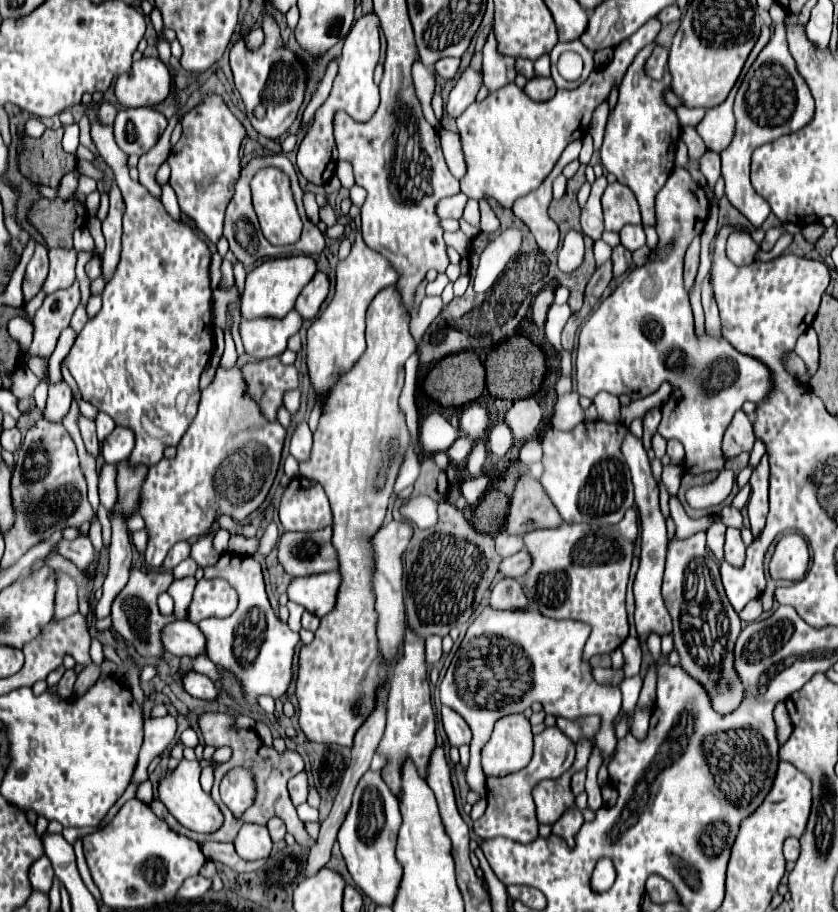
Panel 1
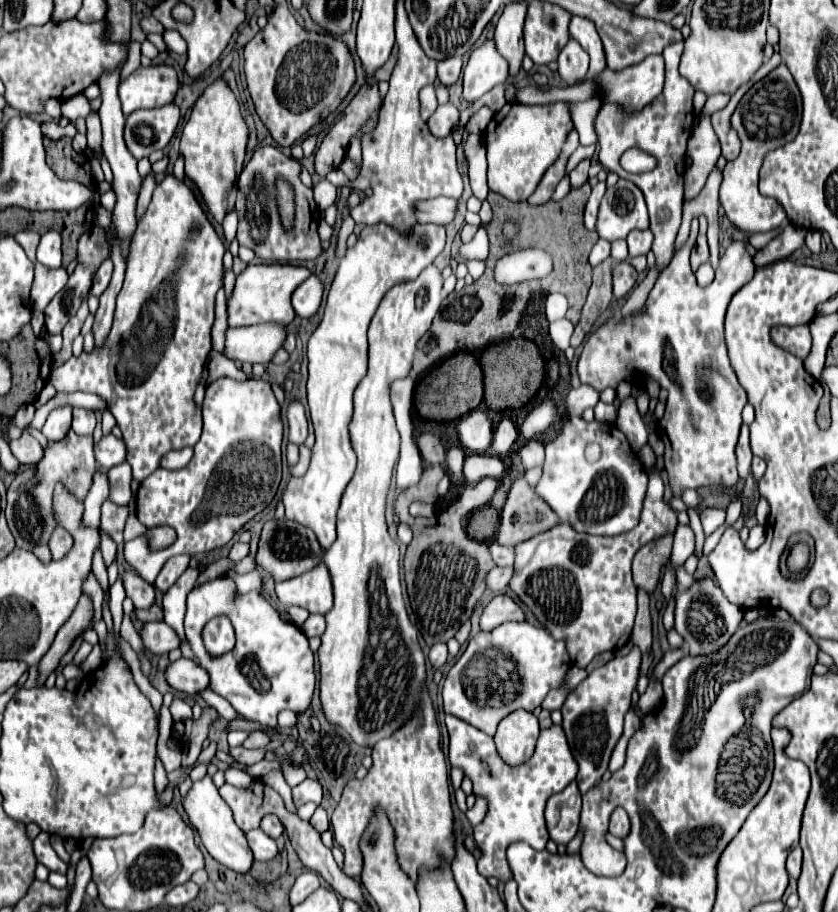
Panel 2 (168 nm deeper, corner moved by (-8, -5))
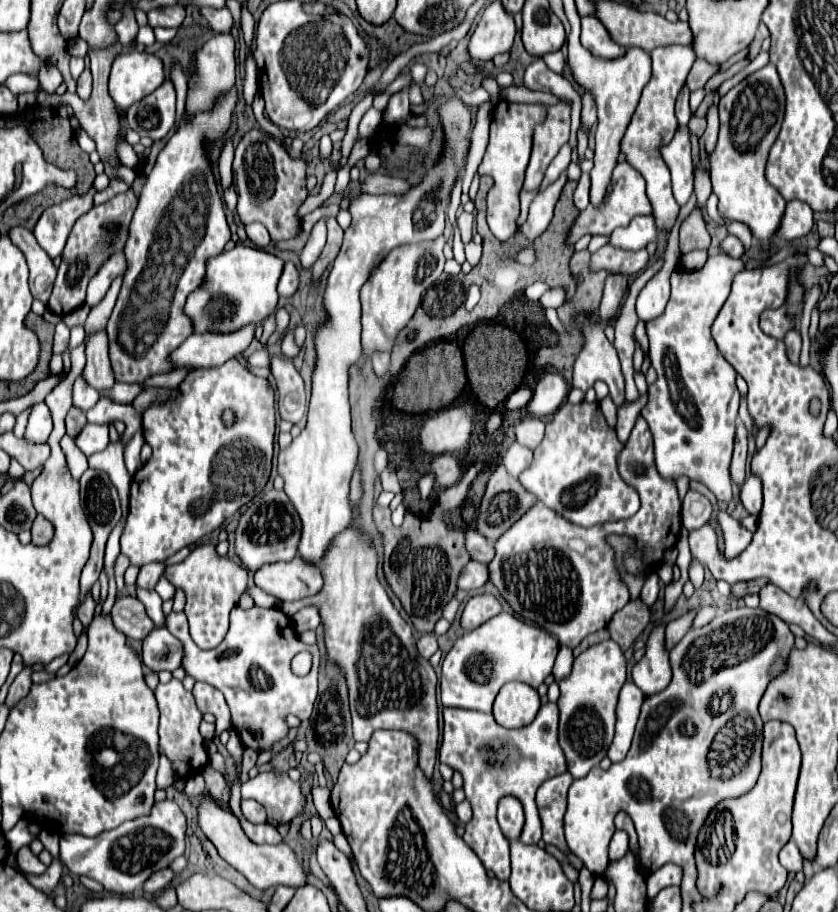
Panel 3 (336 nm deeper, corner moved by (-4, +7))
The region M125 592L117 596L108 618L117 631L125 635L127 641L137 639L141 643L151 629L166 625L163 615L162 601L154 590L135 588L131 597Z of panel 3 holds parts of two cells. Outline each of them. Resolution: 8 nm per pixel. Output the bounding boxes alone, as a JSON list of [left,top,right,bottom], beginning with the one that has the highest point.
[[134,588,166,627],[108,593,154,644]]

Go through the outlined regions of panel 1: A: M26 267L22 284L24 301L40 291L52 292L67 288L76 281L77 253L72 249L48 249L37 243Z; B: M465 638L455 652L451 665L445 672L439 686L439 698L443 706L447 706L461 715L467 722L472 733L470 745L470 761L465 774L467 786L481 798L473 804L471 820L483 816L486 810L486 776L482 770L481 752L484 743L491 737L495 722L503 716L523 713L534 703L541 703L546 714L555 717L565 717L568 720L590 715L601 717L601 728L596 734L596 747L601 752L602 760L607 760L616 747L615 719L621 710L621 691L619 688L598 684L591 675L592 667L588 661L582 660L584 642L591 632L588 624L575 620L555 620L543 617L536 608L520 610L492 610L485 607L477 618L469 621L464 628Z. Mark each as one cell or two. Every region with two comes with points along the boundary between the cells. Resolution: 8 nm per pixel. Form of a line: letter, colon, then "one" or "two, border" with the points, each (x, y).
A: two, border (49, 250), (47, 273), (40, 286), (41, 290)
B: one

